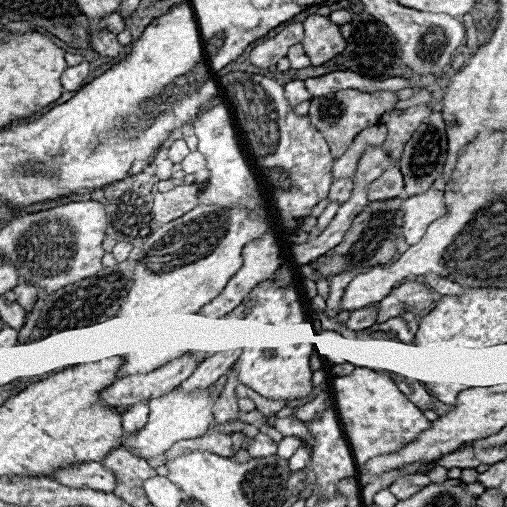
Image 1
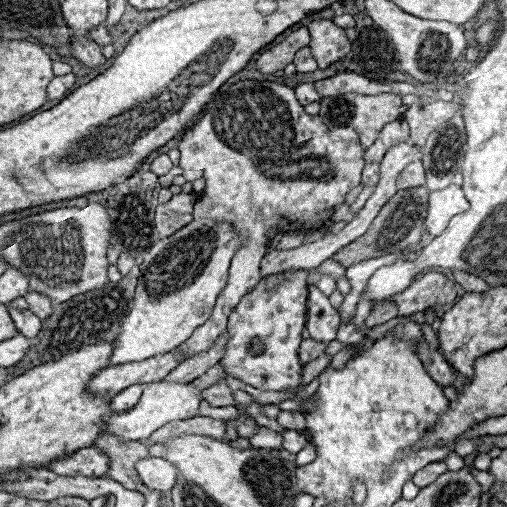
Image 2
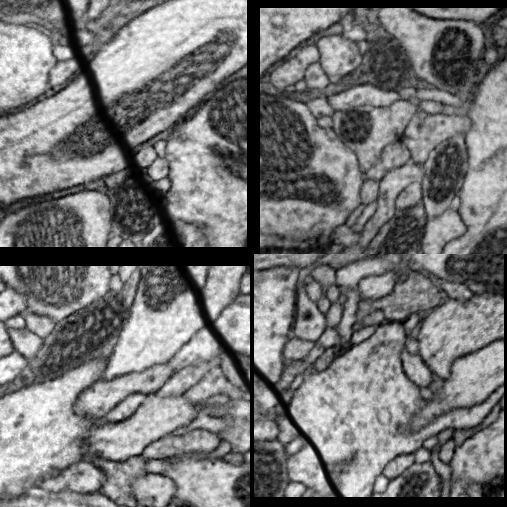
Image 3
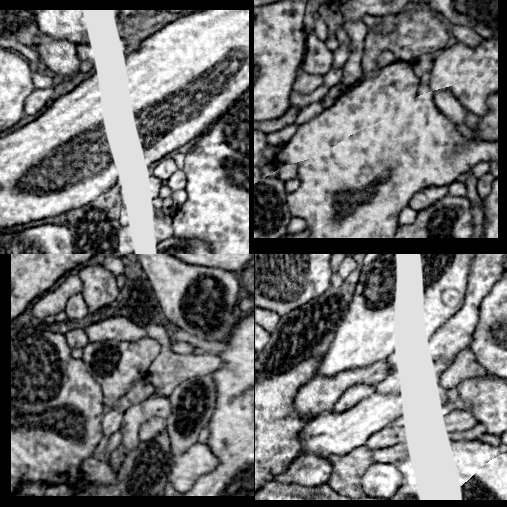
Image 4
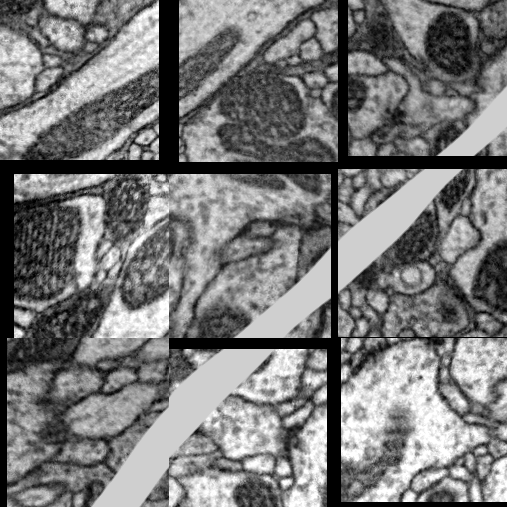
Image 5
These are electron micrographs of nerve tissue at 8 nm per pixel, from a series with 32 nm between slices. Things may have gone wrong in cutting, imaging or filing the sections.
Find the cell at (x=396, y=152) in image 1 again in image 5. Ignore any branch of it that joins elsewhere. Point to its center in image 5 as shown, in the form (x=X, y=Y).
(x=420, y=110)

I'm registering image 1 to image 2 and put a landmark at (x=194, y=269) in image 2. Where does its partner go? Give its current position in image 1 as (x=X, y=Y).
(x=199, y=251)

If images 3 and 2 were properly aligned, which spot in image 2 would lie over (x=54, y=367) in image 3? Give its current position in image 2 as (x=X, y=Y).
(x=57, y=350)

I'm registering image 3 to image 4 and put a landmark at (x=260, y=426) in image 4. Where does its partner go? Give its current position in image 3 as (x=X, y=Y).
(x=31, y=432)

